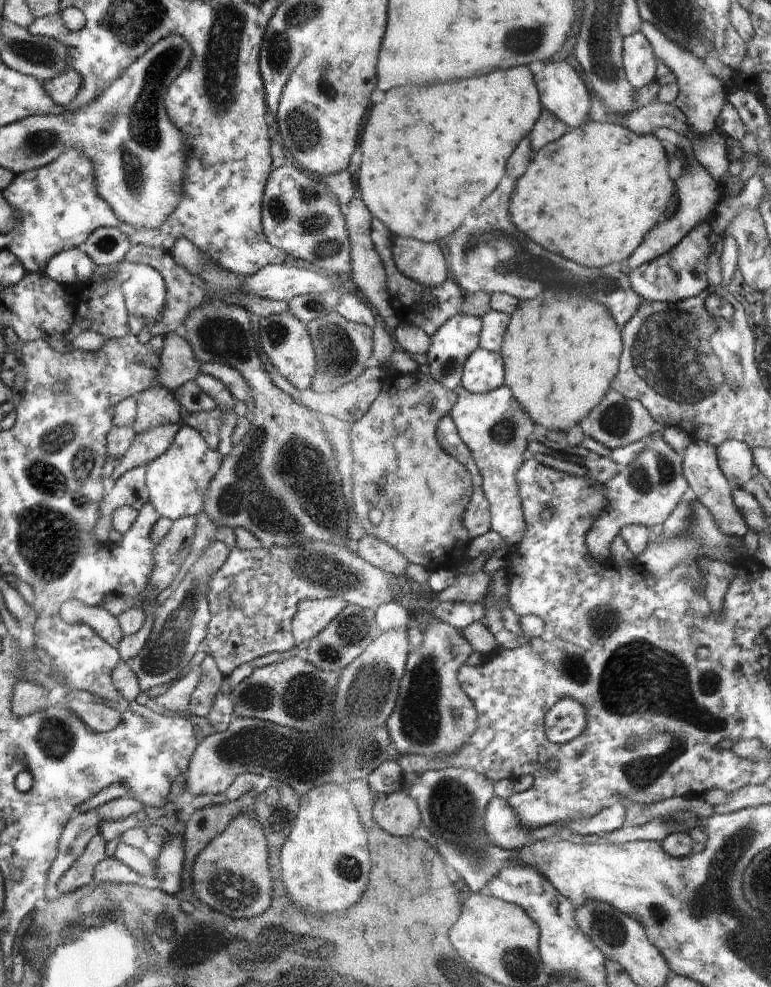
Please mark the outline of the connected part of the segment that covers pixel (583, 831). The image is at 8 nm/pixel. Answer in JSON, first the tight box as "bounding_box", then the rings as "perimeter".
{"bounding_box":[566,802,626,835],"perimeter":[[[619,802],[604,808],[599,814],[588,818],[588,820],[578,820],[578,822],[568,822],[566,828],[581,835],[604,835],[622,827],[626,818],[626,803]]]}

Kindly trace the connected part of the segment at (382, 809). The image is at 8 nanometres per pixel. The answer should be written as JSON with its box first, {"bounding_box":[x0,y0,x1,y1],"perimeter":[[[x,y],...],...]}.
{"bounding_box":[373,789,421,837],"perimeter":[[[404,789],[376,796],[373,820],[381,830],[396,837],[411,837],[421,826],[421,815],[416,800]]]}

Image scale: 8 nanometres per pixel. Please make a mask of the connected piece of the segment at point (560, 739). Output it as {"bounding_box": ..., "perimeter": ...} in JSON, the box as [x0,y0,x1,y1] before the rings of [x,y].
{"bounding_box":[545,697,586,744],"perimeter":[[[569,697],[562,698],[545,717],[545,736],[554,744],[566,744],[586,727],[585,709]]]}

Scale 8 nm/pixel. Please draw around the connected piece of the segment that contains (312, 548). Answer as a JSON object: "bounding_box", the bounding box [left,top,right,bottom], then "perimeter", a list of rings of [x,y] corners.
{"bounding_box":[199,540,414,676],"perimeter":[[[308,540],[300,548],[298,546],[279,547],[261,546],[254,550],[242,550],[240,547],[229,549],[227,559],[214,569],[208,577],[205,586],[205,597],[211,616],[208,632],[199,644],[200,650],[210,655],[217,664],[219,671],[228,676],[236,667],[250,663],[254,658],[260,658],[270,652],[286,653],[295,645],[292,634],[292,619],[295,617],[296,606],[304,599],[325,599],[342,597],[347,603],[353,603],[364,609],[376,611],[381,605],[389,604],[397,599],[393,588],[402,597],[414,592],[412,582],[405,577],[394,577],[389,573],[375,568],[365,562],[355,551],[354,545],[335,545],[318,540]]]}

